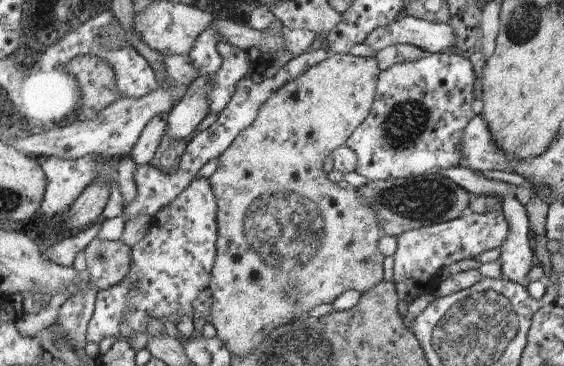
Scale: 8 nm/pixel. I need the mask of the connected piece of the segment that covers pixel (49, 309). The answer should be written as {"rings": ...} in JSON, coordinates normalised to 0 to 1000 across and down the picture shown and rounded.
{"rings":[[[106,798],[96,809],[85,811],[82,842],[64,858],[37,852],[28,874],[28,891],[39,918],[59,923],[73,902],[96,891],[103,861],[103,847],[110,831],[124,811],[124,798]]]}

